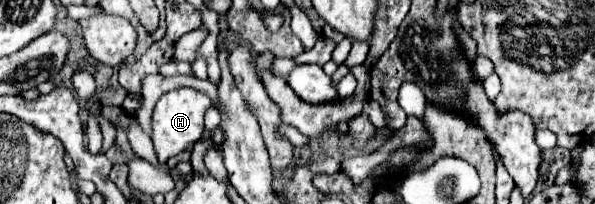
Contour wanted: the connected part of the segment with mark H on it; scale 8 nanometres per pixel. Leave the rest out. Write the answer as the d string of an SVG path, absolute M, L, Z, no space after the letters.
M179 87L173 89L169 93L165 93L153 111L153 145L155 145L155 153L159 157L161 163L165 163L169 157L189 149L195 141L201 139L203 135L203 117L207 113L207 109L213 107L211 97L207 97L205 93L191 89L191 87Z

